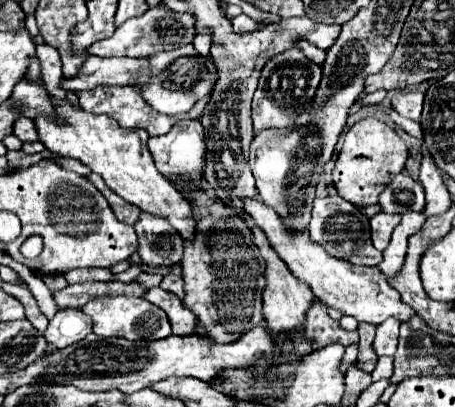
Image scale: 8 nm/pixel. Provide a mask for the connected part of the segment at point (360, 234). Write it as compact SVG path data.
M339 195L333 197L323 197L323 199L315 199L313 201L313 209L311 209L311 223L309 223L309 235L313 241L321 243L329 255L339 257L339 259L347 259L355 265L377 265L383 255L381 251L377 251L371 243L371 233L369 233L369 219L361 213L359 207L351 205L349 201L345 201Z

